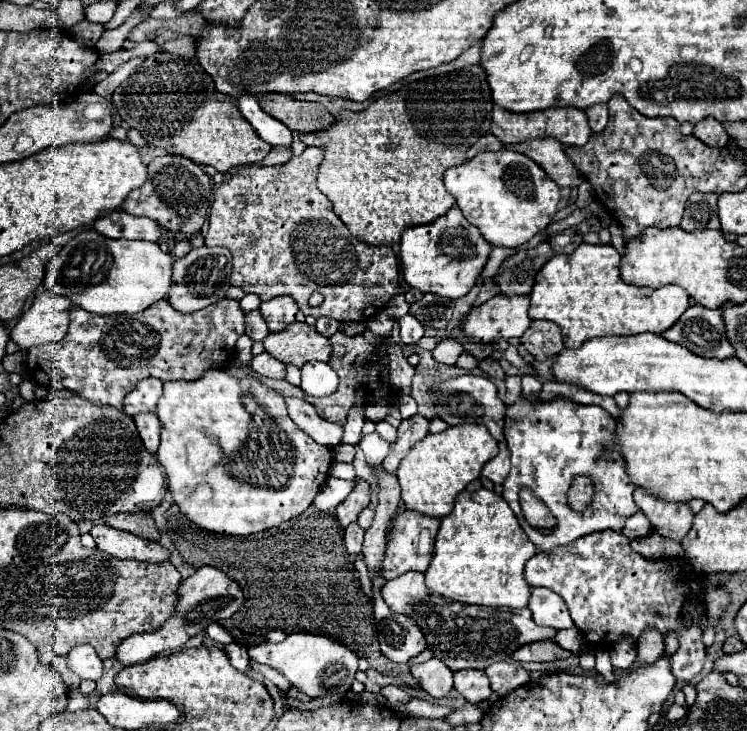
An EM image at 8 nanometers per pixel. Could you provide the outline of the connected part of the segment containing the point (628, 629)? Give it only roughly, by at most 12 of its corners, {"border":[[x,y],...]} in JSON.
{"border":[[618,531],[526,561],[530,587],[566,601],[588,643],[678,631],[674,677],[702,671],[702,631],[730,603],[686,561],[646,559]]}

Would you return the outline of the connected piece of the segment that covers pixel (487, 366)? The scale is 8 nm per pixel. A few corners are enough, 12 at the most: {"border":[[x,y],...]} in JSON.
{"border":[[494,359],[480,361],[480,369],[496,379],[506,377],[504,369]]}

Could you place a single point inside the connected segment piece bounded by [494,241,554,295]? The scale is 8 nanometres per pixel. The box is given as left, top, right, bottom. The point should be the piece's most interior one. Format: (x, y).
(515, 276)

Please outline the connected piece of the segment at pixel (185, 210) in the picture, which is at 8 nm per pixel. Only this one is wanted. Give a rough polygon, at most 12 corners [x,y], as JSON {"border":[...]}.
{"border":[[162,155],[122,209],[192,237],[212,179],[186,157]]}

